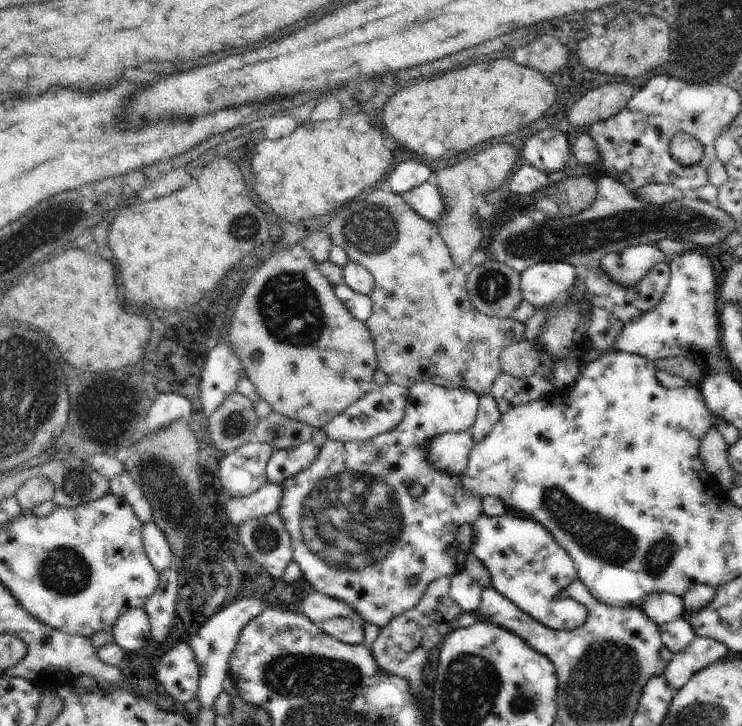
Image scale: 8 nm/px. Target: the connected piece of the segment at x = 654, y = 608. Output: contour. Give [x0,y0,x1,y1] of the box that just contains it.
[639,592,685,626]

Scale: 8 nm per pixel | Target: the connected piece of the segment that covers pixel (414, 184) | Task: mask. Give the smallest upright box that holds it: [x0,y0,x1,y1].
[387,160,433,196]

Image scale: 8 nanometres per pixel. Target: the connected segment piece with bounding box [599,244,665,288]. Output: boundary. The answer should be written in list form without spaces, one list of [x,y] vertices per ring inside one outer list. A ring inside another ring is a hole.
[[[643,244],[643,246],[631,246],[619,254],[609,254],[603,260],[599,260],[601,270],[609,274],[617,284],[631,288],[641,278],[651,272],[655,264],[661,264],[665,258],[663,250],[659,250],[657,244]]]

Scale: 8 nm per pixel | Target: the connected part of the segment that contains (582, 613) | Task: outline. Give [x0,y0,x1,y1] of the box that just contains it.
[471,512,587,632]

